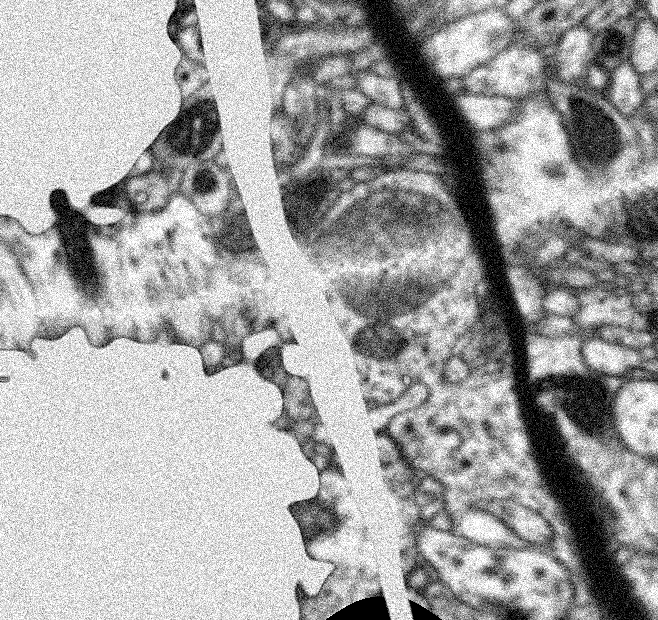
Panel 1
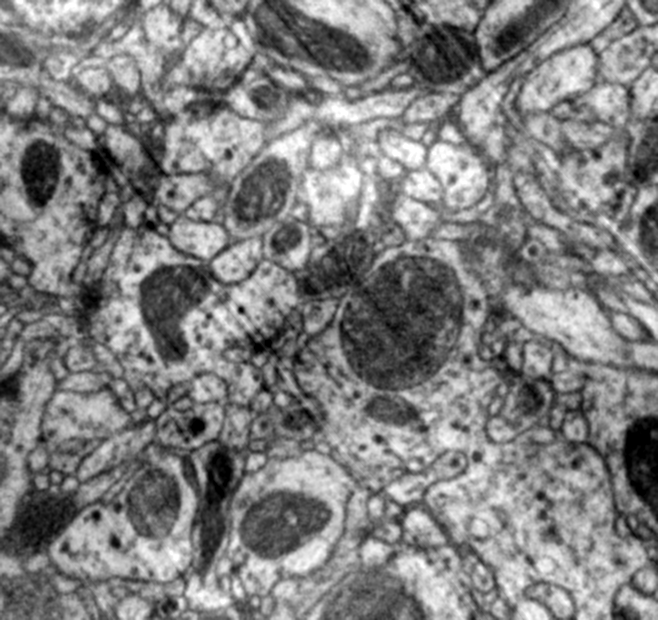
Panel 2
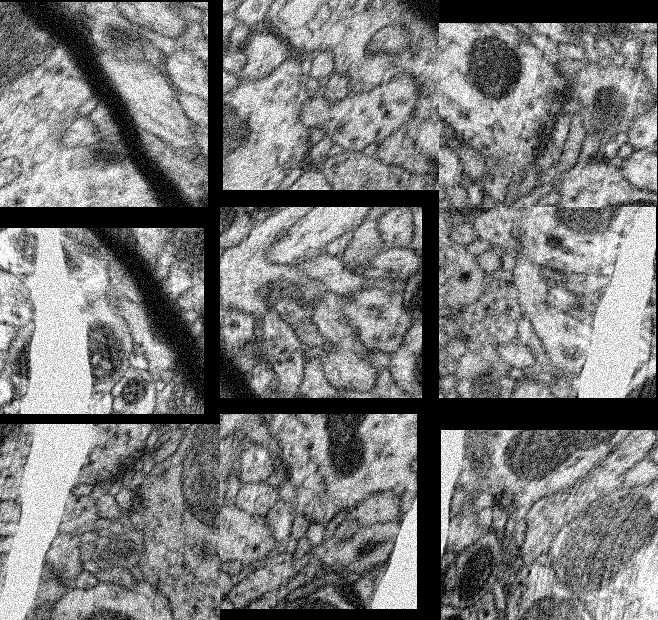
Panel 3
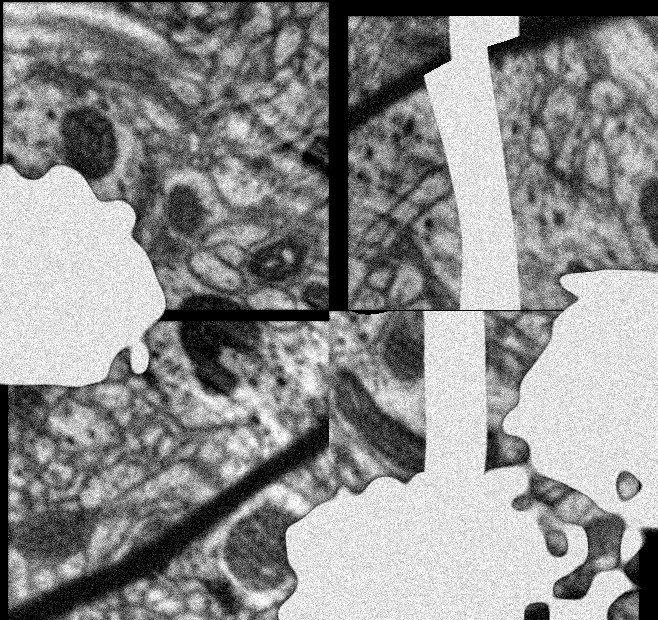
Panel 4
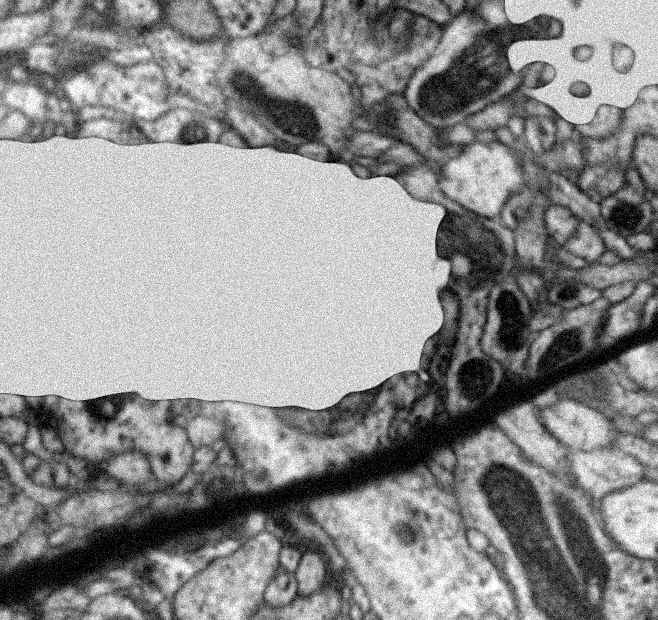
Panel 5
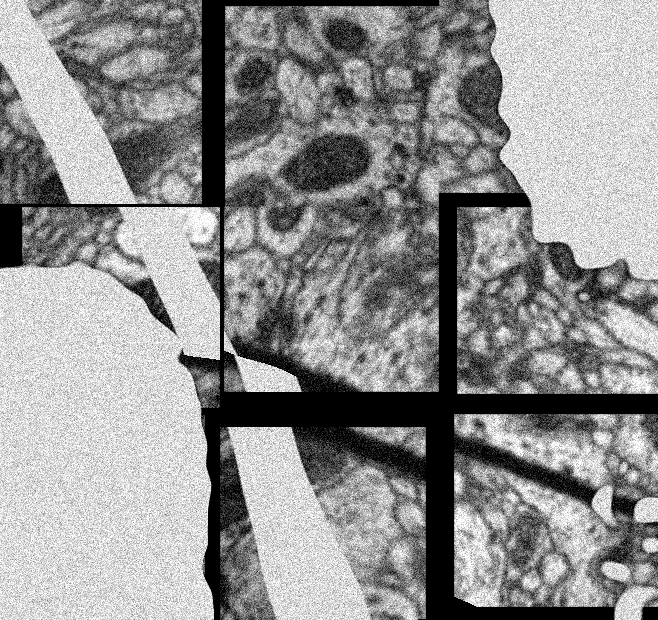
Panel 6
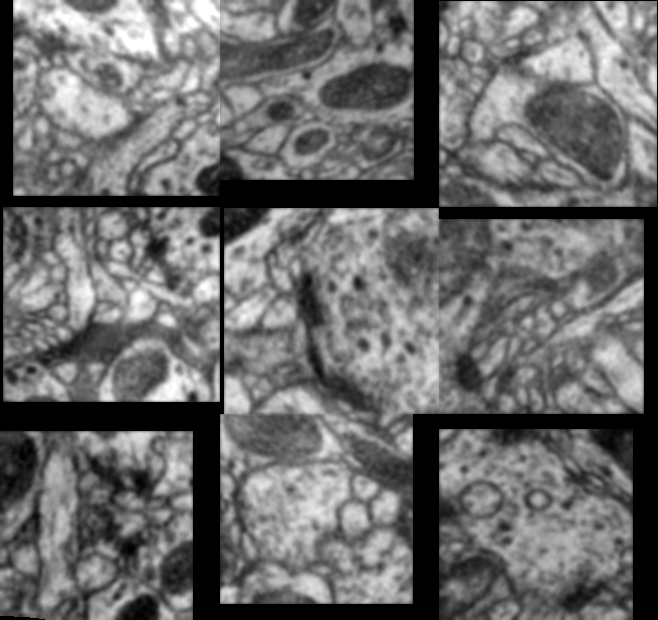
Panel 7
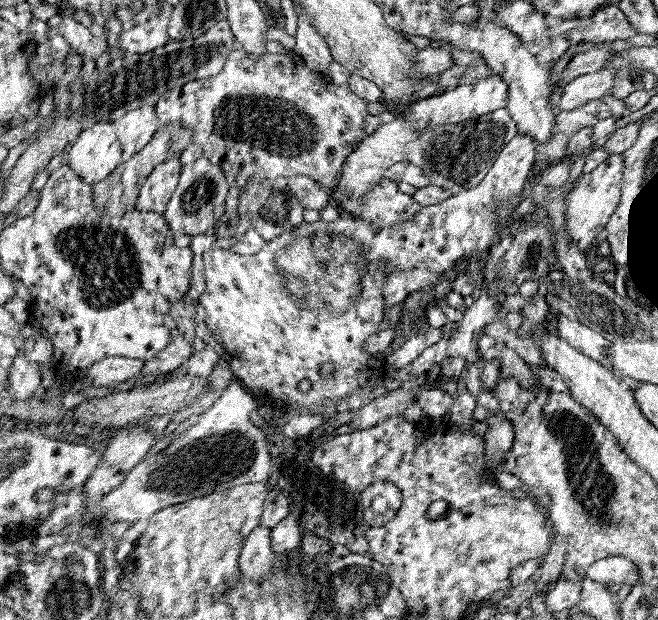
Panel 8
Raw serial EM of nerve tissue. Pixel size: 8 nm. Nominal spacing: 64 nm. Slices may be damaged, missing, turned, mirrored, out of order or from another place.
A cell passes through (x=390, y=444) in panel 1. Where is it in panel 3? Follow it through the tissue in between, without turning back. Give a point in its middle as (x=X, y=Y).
(x=268, y=55)

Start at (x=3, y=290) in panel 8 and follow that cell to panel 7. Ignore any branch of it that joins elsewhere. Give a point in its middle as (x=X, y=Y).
(x=113, y=226)

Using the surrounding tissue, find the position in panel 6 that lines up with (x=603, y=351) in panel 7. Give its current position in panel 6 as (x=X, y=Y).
(x=633, y=331)

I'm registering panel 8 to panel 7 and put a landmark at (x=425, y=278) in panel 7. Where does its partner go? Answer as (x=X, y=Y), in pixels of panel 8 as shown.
(x=316, y=310)

